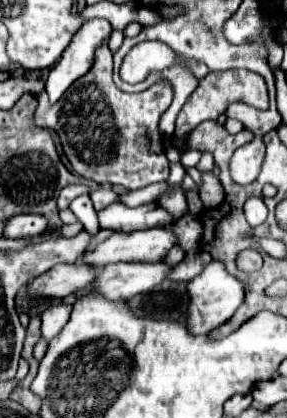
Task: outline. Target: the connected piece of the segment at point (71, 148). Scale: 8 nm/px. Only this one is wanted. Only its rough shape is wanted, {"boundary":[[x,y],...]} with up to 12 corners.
{"boundary":[[109,39],[39,127],[77,175],[141,189],[169,177],[164,82],[111,79]]}

